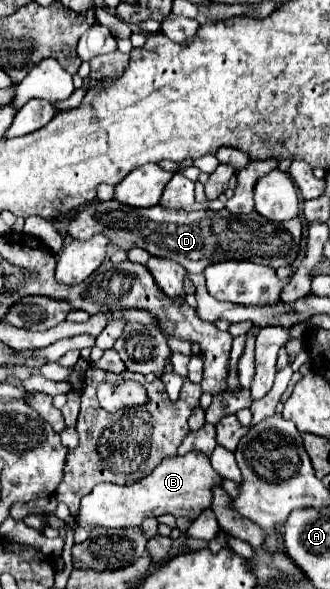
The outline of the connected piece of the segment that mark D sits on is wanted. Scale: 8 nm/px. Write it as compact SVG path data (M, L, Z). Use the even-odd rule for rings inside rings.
M117 200L93 202L85 206L69 224L69 234L77 240L89 240L95 234L105 234L111 244L121 250L135 246L147 250L151 256L163 256L179 262L187 272L203 272L209 264L225 260L249 260L271 268L293 264L301 244L301 222L299 218L273 224L261 214L251 212L247 216L235 216L223 210L167 210L163 206L133 208Z

